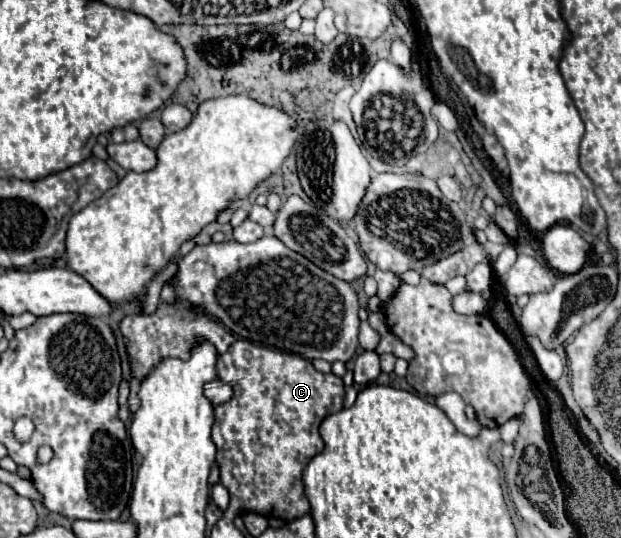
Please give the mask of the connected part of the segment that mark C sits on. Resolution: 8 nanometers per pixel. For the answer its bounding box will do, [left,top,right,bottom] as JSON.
[213,340,343,522]

